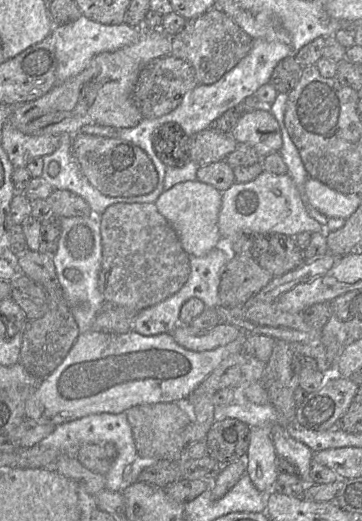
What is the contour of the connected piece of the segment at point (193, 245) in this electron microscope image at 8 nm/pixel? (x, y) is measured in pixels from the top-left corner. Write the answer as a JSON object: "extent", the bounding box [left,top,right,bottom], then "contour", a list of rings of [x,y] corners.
{"extent":[156,180,226,257],"contour":[[[198,180],[176,184],[164,190],[156,201],[158,211],[177,233],[181,244],[190,256],[202,257],[216,247],[226,245],[218,227],[223,192]]]}

